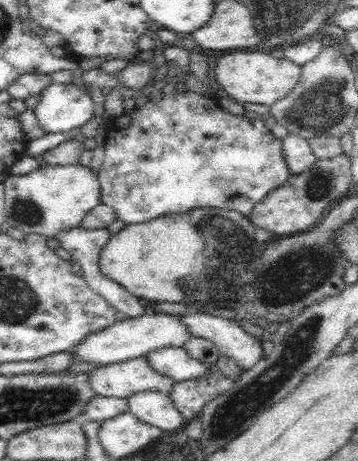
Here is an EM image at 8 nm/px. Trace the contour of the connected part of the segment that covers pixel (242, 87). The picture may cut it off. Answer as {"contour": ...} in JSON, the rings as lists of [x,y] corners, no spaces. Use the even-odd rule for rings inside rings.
{"contour":[[[233,52],[217,60],[213,76],[231,99],[239,103],[265,104],[271,107],[277,100],[284,98],[299,83],[302,68],[287,60],[274,58],[265,52]]]}

